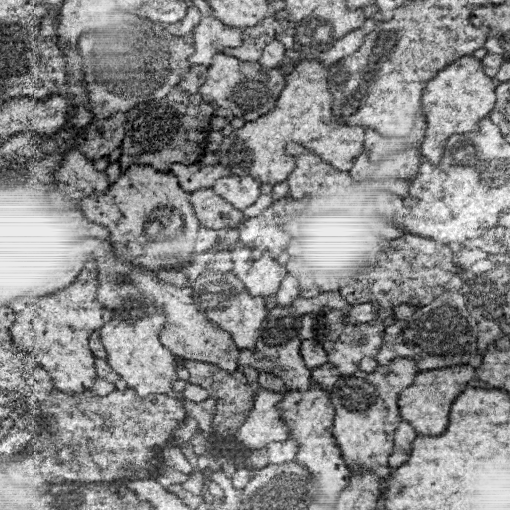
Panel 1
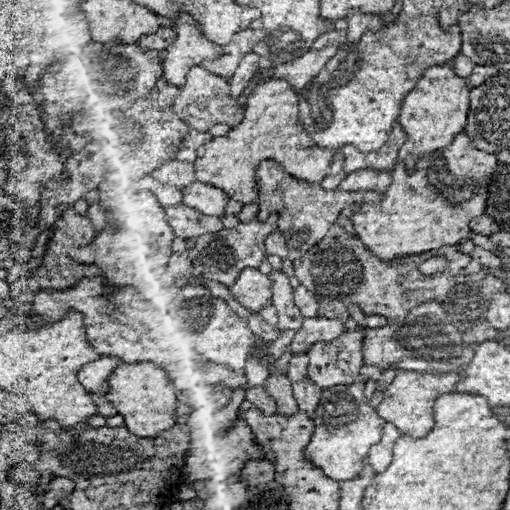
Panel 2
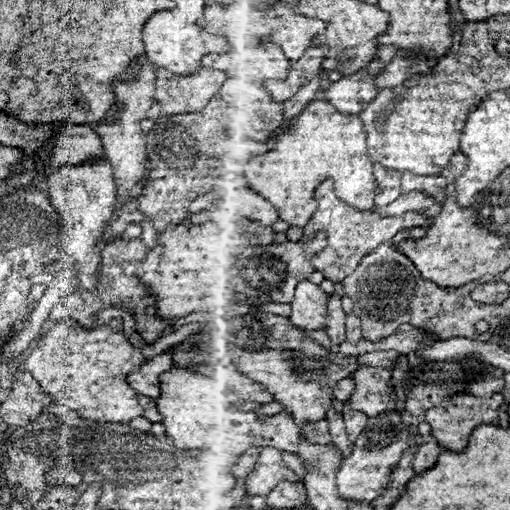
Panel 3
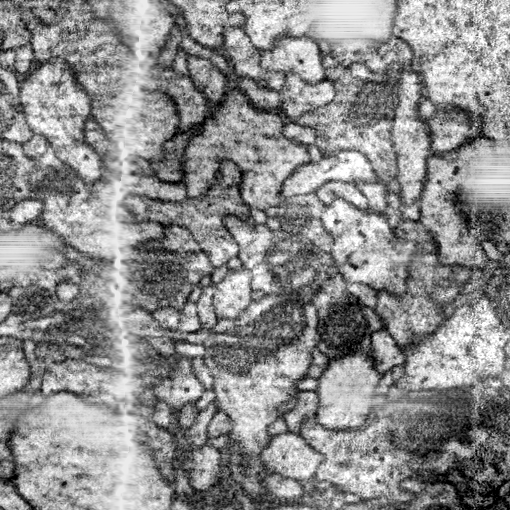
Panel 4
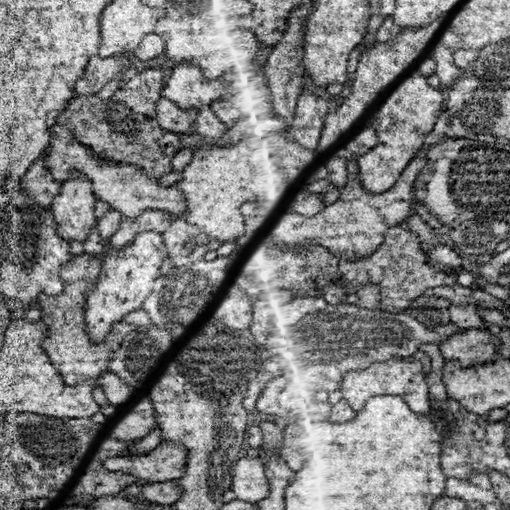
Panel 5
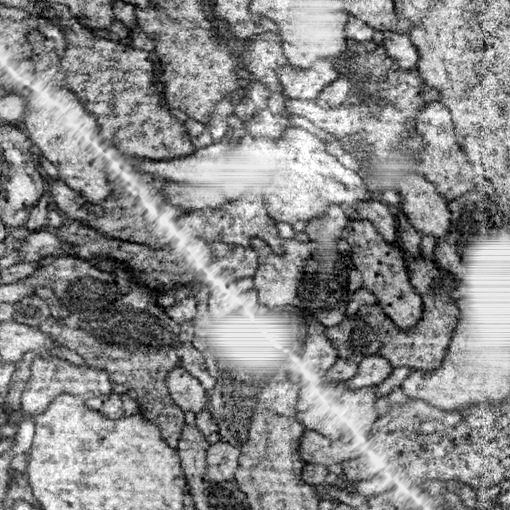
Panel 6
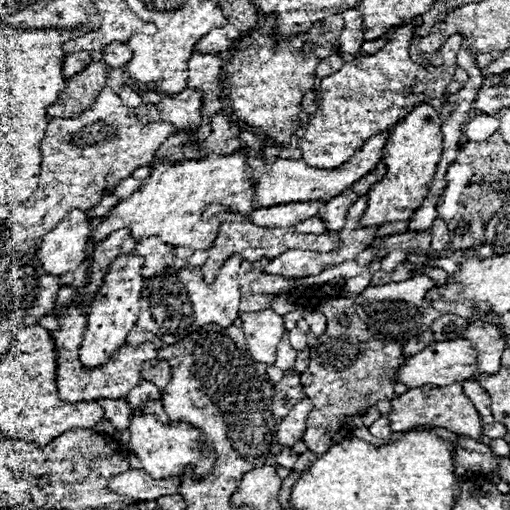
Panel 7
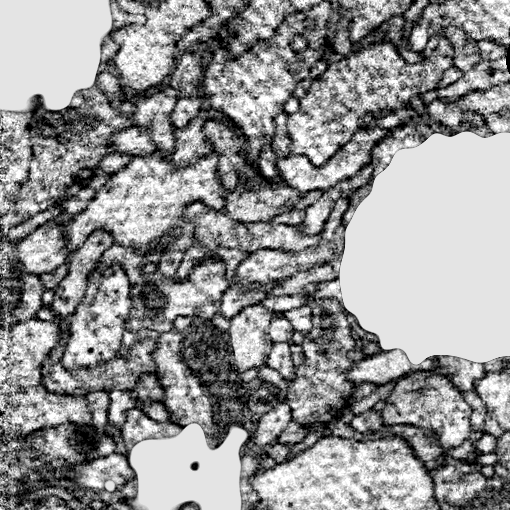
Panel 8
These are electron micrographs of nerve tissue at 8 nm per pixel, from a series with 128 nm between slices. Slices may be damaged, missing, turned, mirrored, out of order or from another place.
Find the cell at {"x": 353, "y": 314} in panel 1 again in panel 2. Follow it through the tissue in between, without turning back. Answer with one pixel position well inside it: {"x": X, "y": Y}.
{"x": 319, "y": 328}

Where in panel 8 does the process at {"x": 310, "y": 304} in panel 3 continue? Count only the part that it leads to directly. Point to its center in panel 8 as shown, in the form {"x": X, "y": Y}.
{"x": 251, "y": 341}

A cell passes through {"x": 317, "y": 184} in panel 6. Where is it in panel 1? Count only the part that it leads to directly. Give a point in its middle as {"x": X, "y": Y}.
{"x": 304, "y": 114}

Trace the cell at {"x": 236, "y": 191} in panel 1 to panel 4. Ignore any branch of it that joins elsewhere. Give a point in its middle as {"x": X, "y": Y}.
{"x": 349, "y": 166}

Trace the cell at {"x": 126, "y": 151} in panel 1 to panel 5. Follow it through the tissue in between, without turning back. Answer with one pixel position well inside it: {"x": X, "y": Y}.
{"x": 123, "y": 130}

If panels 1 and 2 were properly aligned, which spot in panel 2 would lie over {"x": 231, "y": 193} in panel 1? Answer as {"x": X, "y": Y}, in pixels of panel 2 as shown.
{"x": 211, "y": 206}

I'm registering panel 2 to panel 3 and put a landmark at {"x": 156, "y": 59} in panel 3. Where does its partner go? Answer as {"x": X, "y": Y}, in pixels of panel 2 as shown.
{"x": 91, "y": 39}

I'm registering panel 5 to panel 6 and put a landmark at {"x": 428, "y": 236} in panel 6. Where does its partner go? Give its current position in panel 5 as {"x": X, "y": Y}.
{"x": 71, "y": 257}

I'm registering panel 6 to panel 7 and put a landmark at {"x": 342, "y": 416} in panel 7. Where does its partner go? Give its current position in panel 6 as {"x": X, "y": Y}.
{"x": 150, "y": 392}

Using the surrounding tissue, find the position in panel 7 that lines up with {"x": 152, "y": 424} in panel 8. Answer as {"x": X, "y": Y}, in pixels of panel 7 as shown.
{"x": 164, "y": 433}

